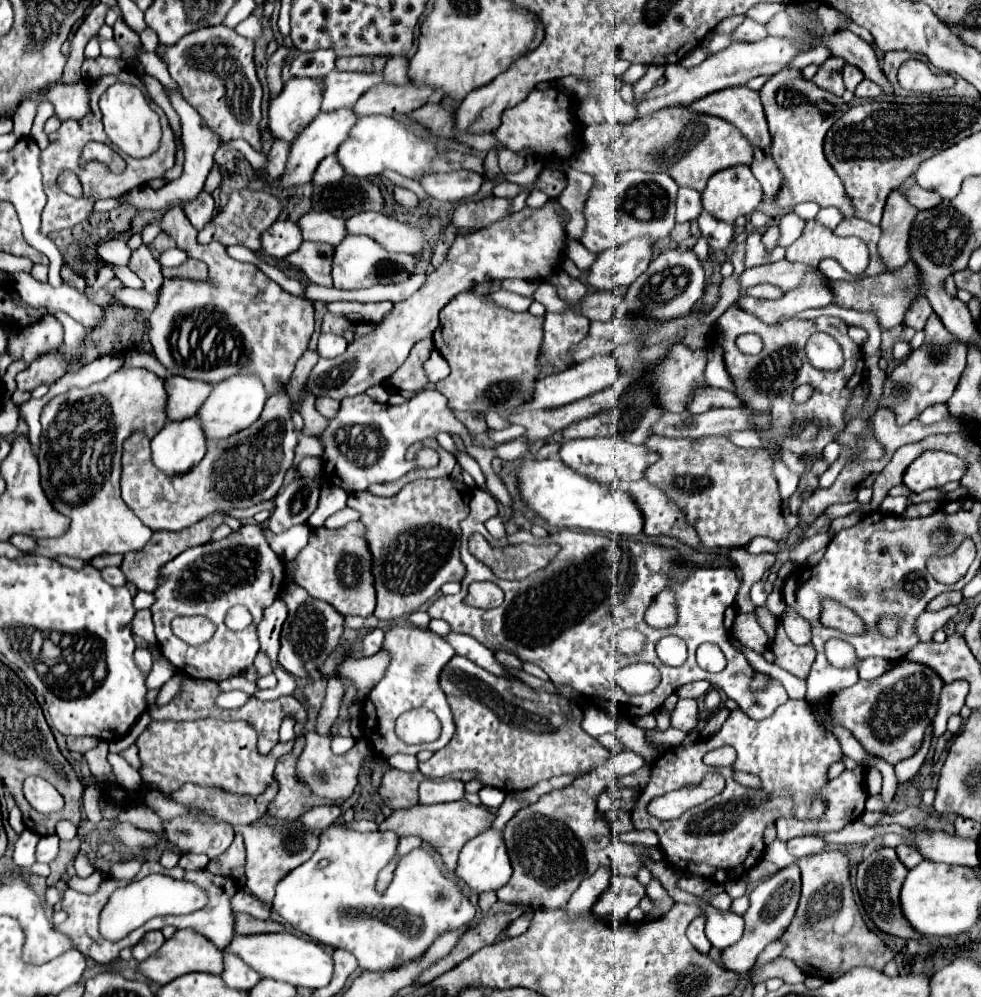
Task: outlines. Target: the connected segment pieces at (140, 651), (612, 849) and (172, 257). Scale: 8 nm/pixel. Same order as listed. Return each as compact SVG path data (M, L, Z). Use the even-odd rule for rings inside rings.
M138 647L136 653L134 653L134 659L136 659L136 663L138 663L138 667L142 671L150 671L150 667L152 667L152 653L150 653L148 647Z
M578 777L572 785L562 787L562 789L554 789L546 795L542 795L534 805L524 807L524 811L520 811L516 817L512 817L504 829L504 841L508 843L508 855L512 859L512 877L510 881L496 891L500 901L520 901L520 903L532 903L532 899L540 899L540 907L548 907L548 909L558 909L558 907L566 907L570 895L578 889L580 881L586 879L588 875L592 875L592 871L596 871L596 867L600 865L614 865L616 873L622 875L636 875L638 867L642 867L642 859L640 855L644 853L642 847L634 847L628 843L622 843L620 839L614 839L614 831L610 829L610 825L606 823L606 835L602 835L602 823L594 823L594 809L596 809L596 799L600 795L600 791L604 787L598 787L598 791L594 791L594 787L590 787L594 783L588 783L588 777Z
M178 247L168 249L168 251L164 251L164 253L158 257L160 267L178 267L178 265L182 265L184 261L186 261L184 251L180 251Z

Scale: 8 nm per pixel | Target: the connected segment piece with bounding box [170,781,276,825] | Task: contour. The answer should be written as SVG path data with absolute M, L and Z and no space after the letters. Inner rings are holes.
M276 781L258 797L232 795L218 787L202 787L194 783L184 783L178 791L170 793L170 797L182 805L192 803L194 807L204 807L204 811L212 811L212 815L220 815L220 819L228 819L232 825L248 825L258 821L266 813L268 803L274 801Z

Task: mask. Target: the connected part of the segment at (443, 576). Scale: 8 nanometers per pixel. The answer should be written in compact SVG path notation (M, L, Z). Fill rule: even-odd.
M450 477L446 479L416 479L402 487L394 497L376 497L368 491L354 493L348 499L348 507L362 513L360 521L368 527L368 543L374 557L372 573L376 577L376 597L378 605L374 615L378 619L398 619L412 611L418 611L422 605L430 603L440 587L448 581L462 581L466 569L460 561L460 521L468 517L468 501L471 492L464 485Z

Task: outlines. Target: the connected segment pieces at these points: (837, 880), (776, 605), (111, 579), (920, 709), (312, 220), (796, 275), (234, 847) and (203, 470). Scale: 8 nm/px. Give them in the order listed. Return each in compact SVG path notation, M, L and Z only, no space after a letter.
M826 851L800 859L798 867L802 871L802 895L796 915L782 935L786 947L780 957L792 959L806 975L826 981L838 979L858 965L880 971L894 955L860 917L848 879L848 857L840 851Z
M772 591L772 593L770 593L768 603L766 603L766 609L768 609L768 611L772 611L774 615L782 615L782 613L784 613L786 603L784 603L784 599L782 599L780 591Z
M106 567L106 569L102 569L102 577L104 577L110 585L126 585L126 583L128 583L128 579L126 579L126 575L122 573L120 567Z
M904 661L874 681L860 679L856 685L834 693L826 707L834 725L848 729L866 751L894 765L920 749L926 727L930 727L936 717L942 687L944 681L932 667Z
M306 213L298 225L306 241L322 241L334 247L338 247L348 235L348 229L344 227L346 221L328 213Z
M776 261L776 263L766 263L766 265L758 265L752 269L746 269L740 277L740 291L744 293L748 287L760 285L760 283L772 283L776 287L780 287L782 291L790 291L792 287L800 285L800 279L804 277L804 271L808 271L812 267L804 265L804 263L792 263L792 261Z
M234 839L234 843L228 847L228 851L224 855L210 860L206 868L216 875L224 875L224 871L244 865L244 859L246 859L244 843L240 839Z
M280 387L276 395L270 395L264 415L252 427L238 431L236 435L230 435L228 439L218 439L208 443L208 451L200 465L192 467L188 473L182 475L166 475L152 463L152 451L150 451L150 437L144 431L134 431L124 441L124 455L122 455L122 499L126 505L142 519L144 525L148 525L152 531L182 531L184 527L190 527L204 517L212 513L228 513L232 509L246 509L252 505L258 505L262 501L274 499L278 489L282 487L284 475L292 467L294 451L298 445L300 433L294 429L292 413L294 413L294 399L288 395L286 387Z

